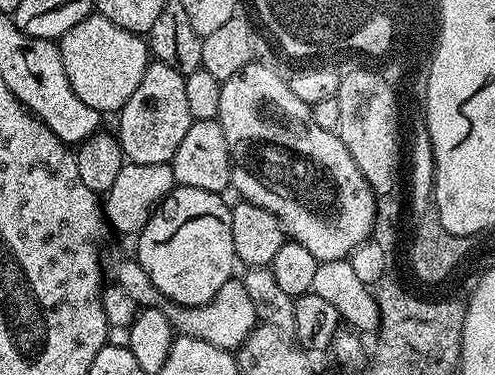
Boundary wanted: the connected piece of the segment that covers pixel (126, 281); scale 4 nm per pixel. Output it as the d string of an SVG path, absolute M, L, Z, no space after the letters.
M138 259L119 260L112 268L109 268L109 272L110 275L111 272L115 275L114 287L125 290L125 294L129 294L129 298L133 298L137 306L159 308L161 314L165 314L165 318L169 318L172 328L178 335L201 338L201 342L209 342L218 348L238 350L256 326L257 317L253 310L253 301L245 292L242 279L233 278L229 282L225 282L225 286L221 286L221 290L208 304L190 308L189 306L174 304L171 300L164 298L161 290L157 290L157 286L153 286L149 274L145 274L145 270L139 265Z

